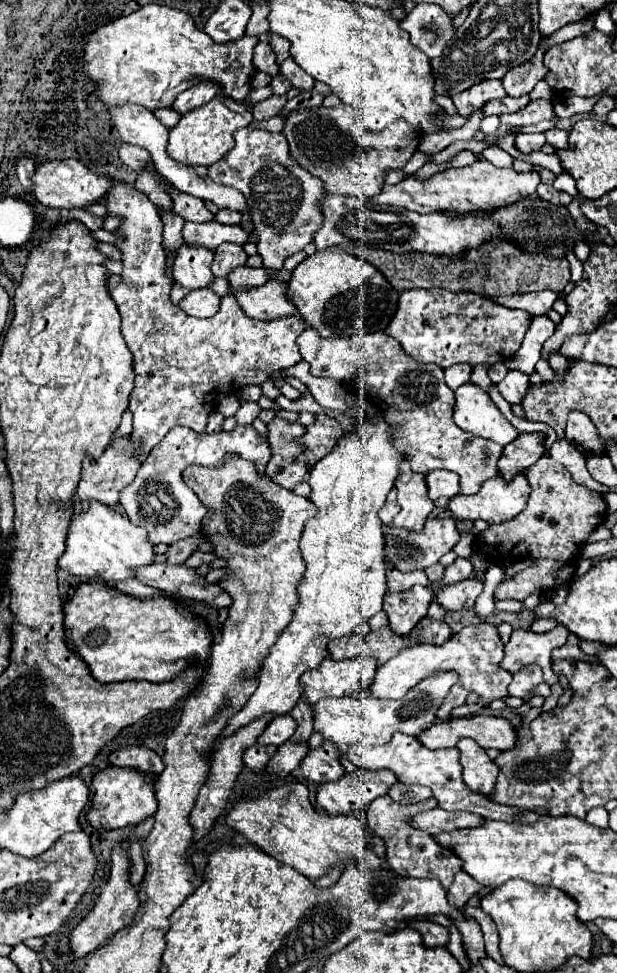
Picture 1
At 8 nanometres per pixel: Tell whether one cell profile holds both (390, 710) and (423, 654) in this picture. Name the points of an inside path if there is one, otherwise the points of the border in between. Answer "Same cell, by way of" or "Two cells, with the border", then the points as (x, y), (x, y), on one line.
Two cells, with the border (366, 697), (393, 700), (403, 699), (411, 690), (417, 688), (418, 683), (421, 683), (424, 679), (445, 672)

